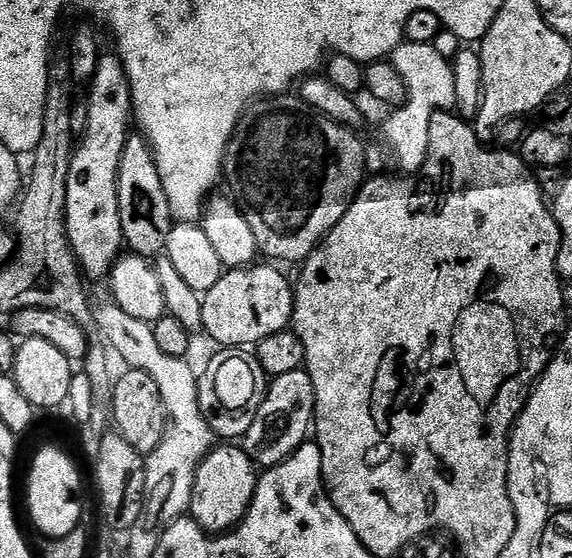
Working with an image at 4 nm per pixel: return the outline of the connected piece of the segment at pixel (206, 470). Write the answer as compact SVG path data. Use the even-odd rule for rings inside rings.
M220 444L207 454L194 476L190 517L207 534L226 534L236 529L252 503L258 481L258 467L239 445Z

